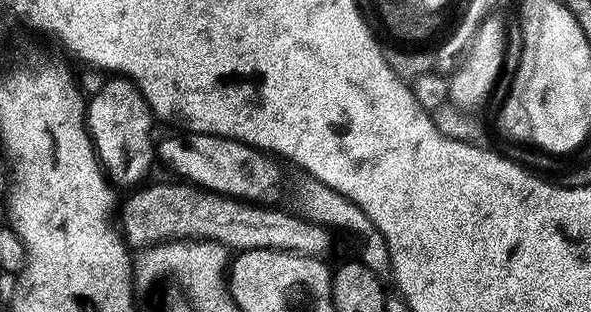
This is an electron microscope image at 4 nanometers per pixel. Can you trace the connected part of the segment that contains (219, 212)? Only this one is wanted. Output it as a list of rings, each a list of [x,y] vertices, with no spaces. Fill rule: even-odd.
[[[166,181],[160,182],[159,185],[143,184],[141,187],[135,188],[133,190],[133,192],[131,192],[131,193],[134,193],[134,192],[135,193],[132,194],[131,197],[128,198],[127,201],[123,203],[123,205],[121,202],[121,205],[120,205],[120,232],[126,242],[127,246],[129,246],[129,248],[131,250],[141,251],[141,250],[145,249],[147,245],[158,245],[159,243],[161,243],[161,241],[184,241],[187,239],[201,239],[204,241],[219,241],[219,242],[221,242],[222,245],[226,246],[229,250],[232,250],[232,251],[243,251],[243,250],[249,250],[249,249],[277,249],[278,252],[280,252],[280,253],[298,253],[302,257],[316,257],[316,258],[322,259],[327,256],[325,253],[328,252],[330,249],[330,236],[332,236],[331,230],[329,228],[327,228],[327,226],[318,225],[318,224],[316,224],[315,221],[307,221],[306,218],[301,215],[295,215],[295,217],[293,217],[292,214],[285,213],[285,211],[282,209],[266,209],[266,208],[270,208],[270,207],[265,207],[263,204],[260,204],[260,203],[251,203],[249,201],[244,201],[244,200],[241,200],[236,197],[223,197],[221,193],[212,193],[212,192],[210,192],[209,189],[204,189],[204,188],[201,188],[196,185],[191,185],[189,183],[174,183],[174,184],[178,184],[178,185],[169,185],[169,183]]]

